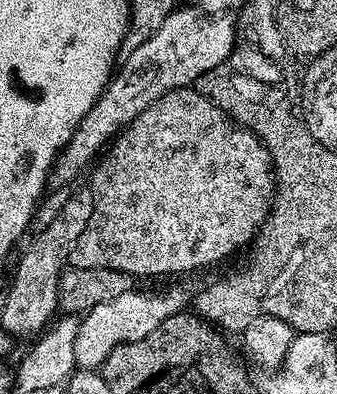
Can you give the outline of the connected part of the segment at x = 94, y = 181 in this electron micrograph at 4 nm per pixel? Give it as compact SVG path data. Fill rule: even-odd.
M197 88L173 90L160 96L160 100L148 104L148 108L144 108L144 112L140 112L140 116L136 116L136 120L128 123L126 129L109 143L108 149L97 159L93 170L94 175L91 176L90 186L88 186L88 192L92 196L92 220L88 220L88 228L84 228L77 246L74 247L69 265L73 268L108 268L131 276L186 274L189 270L198 270L201 266L210 266L213 262L224 261L229 254L236 253L241 246L247 247L253 243L255 234L266 223L266 217L270 214L276 189L274 159L270 157L262 139L257 138L251 130L227 118L225 112L212 99L205 98L202 91Z

